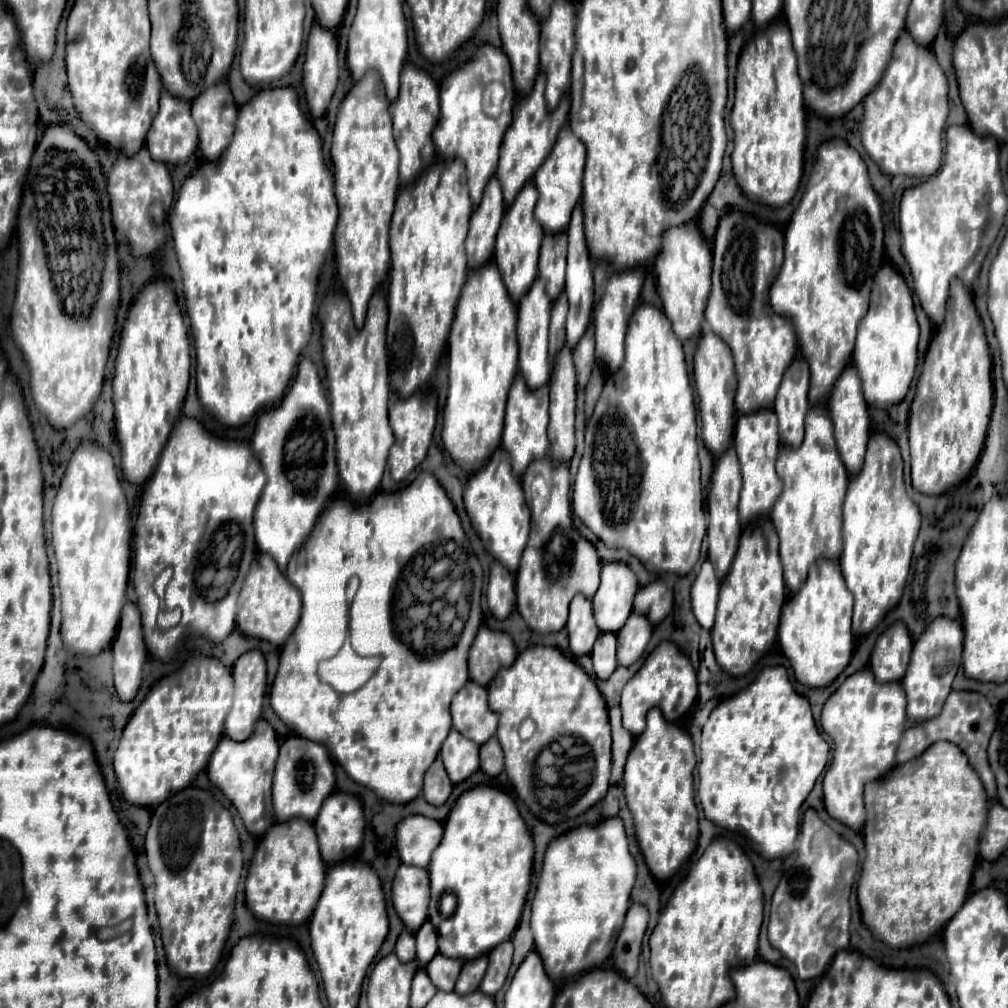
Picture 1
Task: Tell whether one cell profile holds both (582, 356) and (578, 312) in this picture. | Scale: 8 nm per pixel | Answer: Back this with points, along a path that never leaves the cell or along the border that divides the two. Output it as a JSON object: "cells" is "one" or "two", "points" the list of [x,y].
{"cells":"two","points":[[572,351],[576,348],[576,343],[579,343],[580,339],[584,336],[584,331],[587,331],[587,328],[590,326],[590,323],[593,322]]}

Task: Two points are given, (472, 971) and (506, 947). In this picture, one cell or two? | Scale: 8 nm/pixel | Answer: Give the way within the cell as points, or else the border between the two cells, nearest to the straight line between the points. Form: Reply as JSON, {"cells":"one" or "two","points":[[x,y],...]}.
{"cells":"two","points":[[480,989],[480,983],[483,981],[484,975],[486,974],[488,968],[488,955]]}

